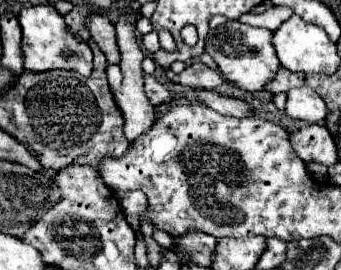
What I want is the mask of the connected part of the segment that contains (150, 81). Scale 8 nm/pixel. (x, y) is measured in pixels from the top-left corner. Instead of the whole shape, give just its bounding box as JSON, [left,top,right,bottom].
[145,75,173,105]

